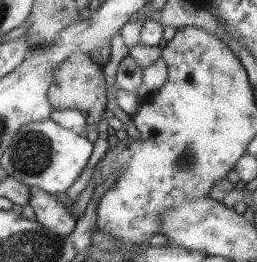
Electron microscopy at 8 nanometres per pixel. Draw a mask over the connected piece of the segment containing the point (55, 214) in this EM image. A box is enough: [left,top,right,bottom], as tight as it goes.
[29,186,77,237]

